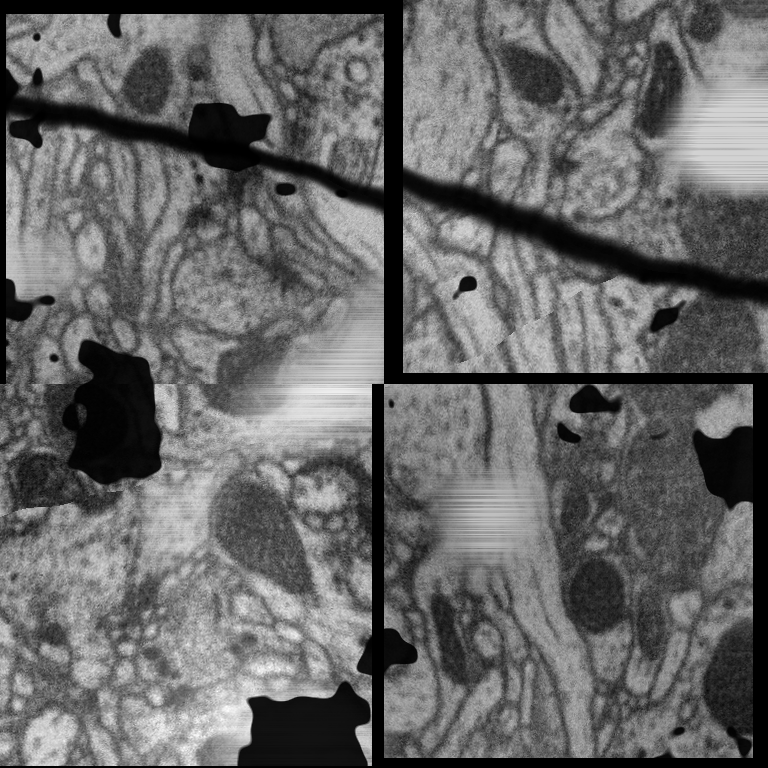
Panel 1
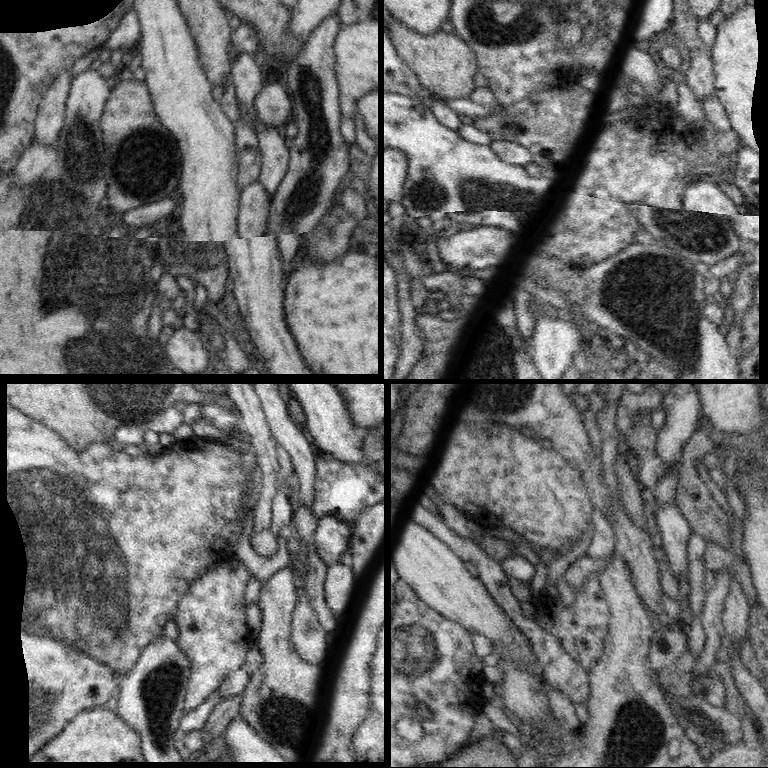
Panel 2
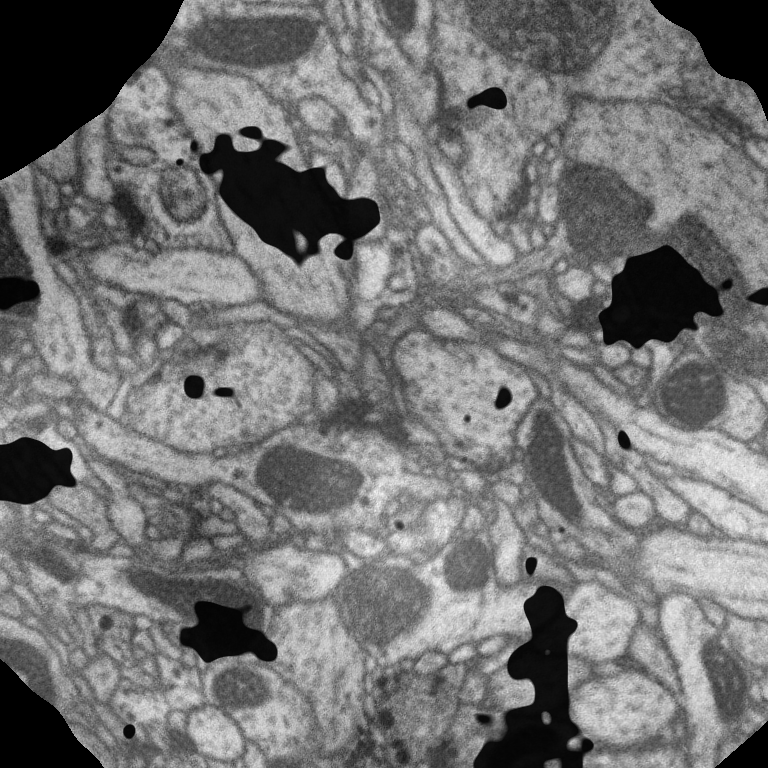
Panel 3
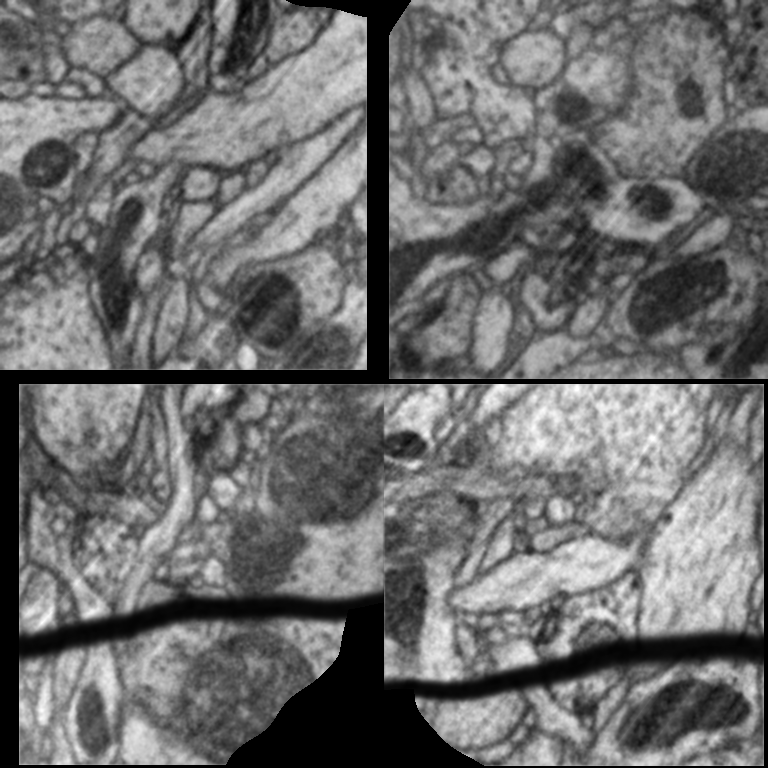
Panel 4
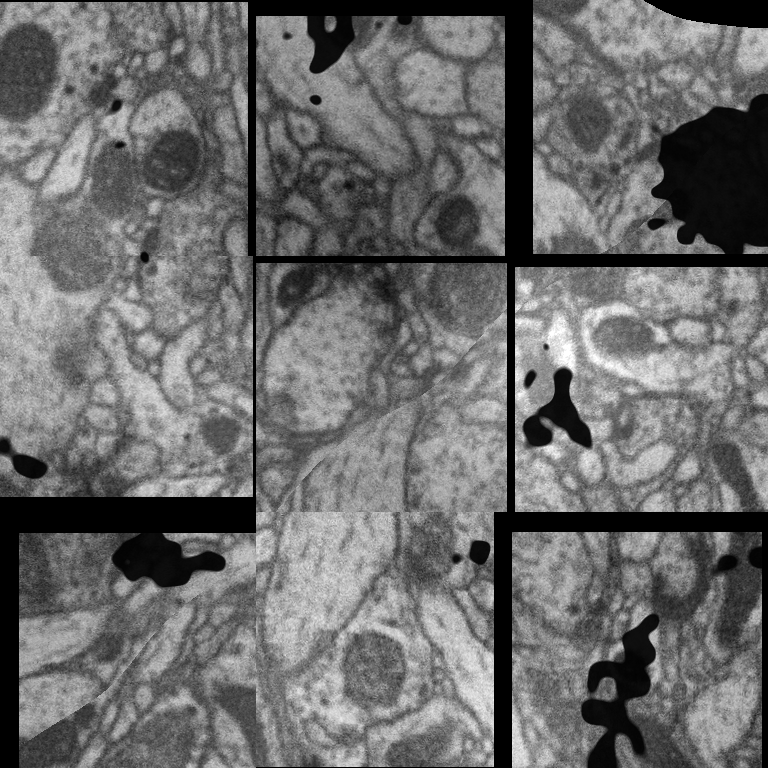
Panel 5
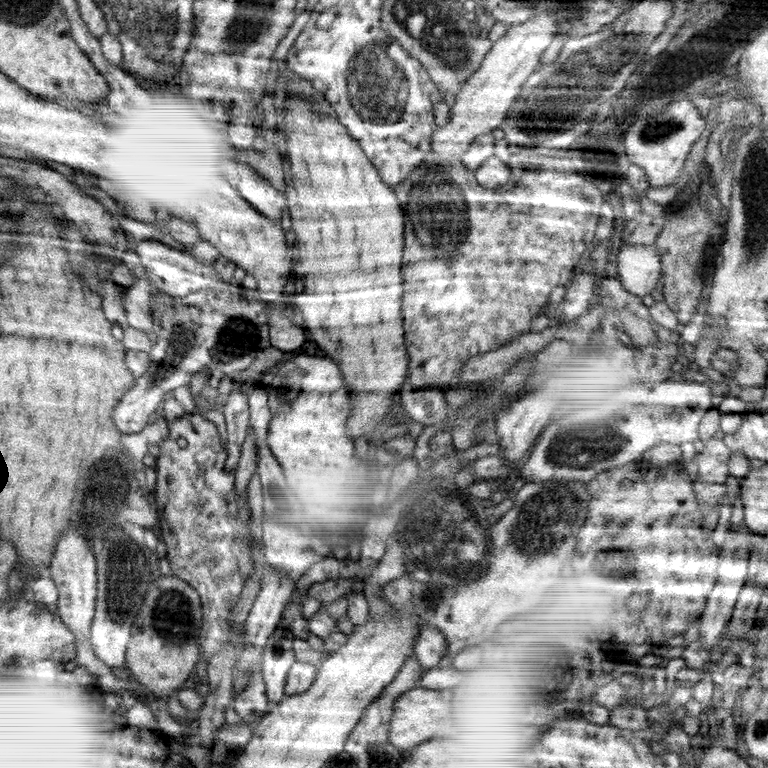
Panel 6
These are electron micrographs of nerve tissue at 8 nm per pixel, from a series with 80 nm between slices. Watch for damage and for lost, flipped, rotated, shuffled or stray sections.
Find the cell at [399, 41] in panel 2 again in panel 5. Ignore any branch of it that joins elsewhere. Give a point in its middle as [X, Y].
[492, 91]

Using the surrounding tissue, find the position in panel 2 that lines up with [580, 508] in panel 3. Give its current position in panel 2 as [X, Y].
[313, 142]

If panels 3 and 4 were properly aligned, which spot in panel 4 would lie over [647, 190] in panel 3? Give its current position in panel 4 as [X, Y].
[316, 559]

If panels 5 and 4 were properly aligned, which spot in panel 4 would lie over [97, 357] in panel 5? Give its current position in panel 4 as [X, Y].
[238, 550]

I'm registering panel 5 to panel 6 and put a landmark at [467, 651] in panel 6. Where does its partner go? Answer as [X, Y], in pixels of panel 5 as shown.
[487, 159]

